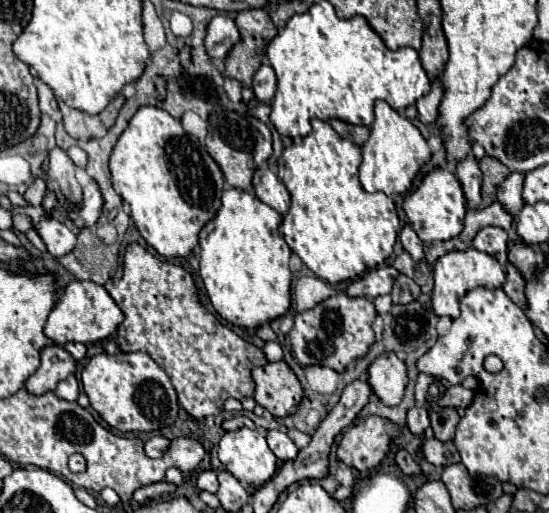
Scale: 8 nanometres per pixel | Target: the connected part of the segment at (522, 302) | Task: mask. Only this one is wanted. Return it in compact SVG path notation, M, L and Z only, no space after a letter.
M506 264L506 282L502 286L502 290L508 294L508 298L518 304L520 308L526 308L528 302L526 302L526 296L524 296L524 280L520 278L518 270L512 266L512 264Z

